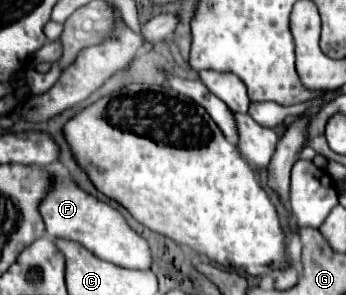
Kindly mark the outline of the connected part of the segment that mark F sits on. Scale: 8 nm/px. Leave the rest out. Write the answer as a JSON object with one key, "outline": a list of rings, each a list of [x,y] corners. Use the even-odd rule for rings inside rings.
{"outline":[[[60,176],[60,182],[56,182],[56,190],[52,190],[52,194],[48,194],[48,198],[44,200],[46,202],[40,208],[40,214],[44,214],[48,236],[80,242],[94,256],[122,268],[132,268],[132,270],[152,268],[152,252],[148,242],[126,224],[126,220],[116,208],[86,194],[68,176]]]}

